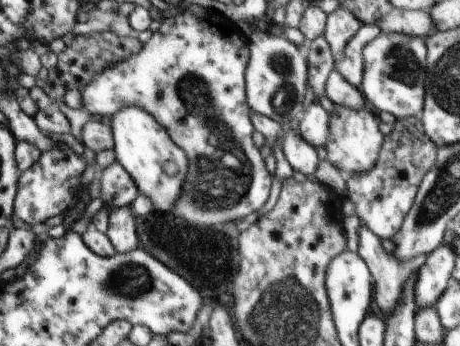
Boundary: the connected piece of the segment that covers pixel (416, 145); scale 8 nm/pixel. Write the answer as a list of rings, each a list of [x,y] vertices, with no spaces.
[[[411,116],[397,120],[390,135],[384,137],[375,167],[369,172],[346,177],[346,197],[365,224],[380,239],[392,239],[401,229],[405,216],[413,205],[423,176],[433,167],[438,147],[424,132],[419,117]]]

